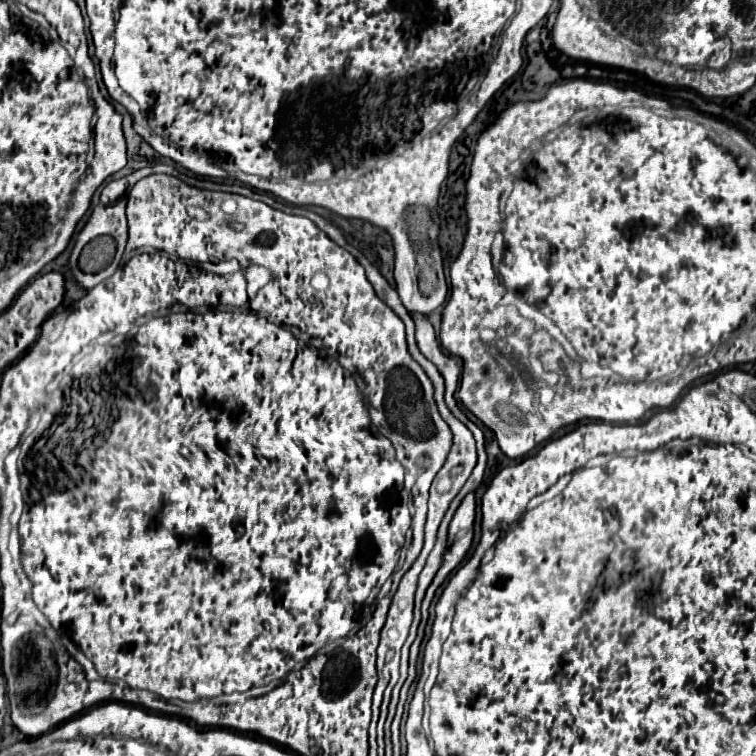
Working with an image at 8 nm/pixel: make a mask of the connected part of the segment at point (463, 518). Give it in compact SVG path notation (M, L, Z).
M475 493L465 495L465 499L461 501L461 505L449 525L449 545L445 551L445 561L439 569L439 573L435 575L435 581L445 581L445 577L465 559L467 551L471 549L473 535L475 535L475 529L473 529L475 509L477 509Z

